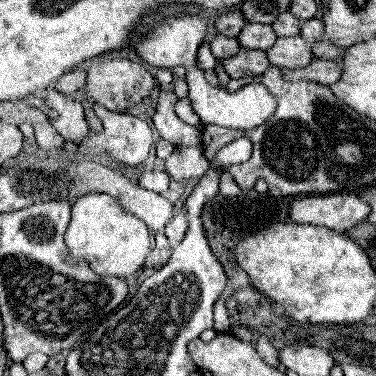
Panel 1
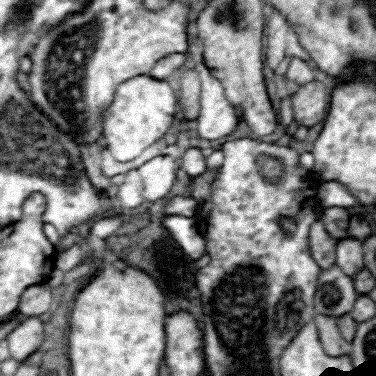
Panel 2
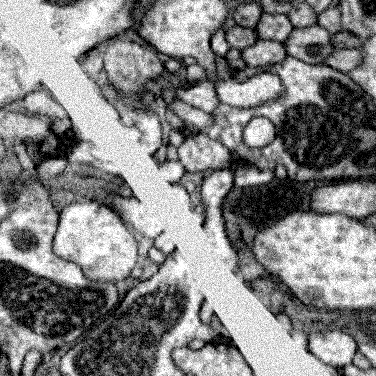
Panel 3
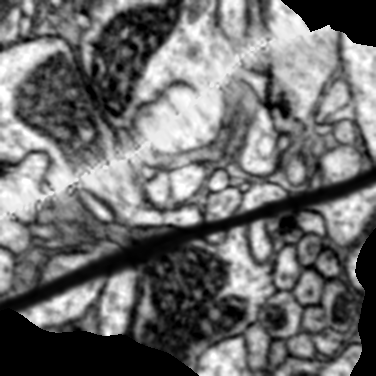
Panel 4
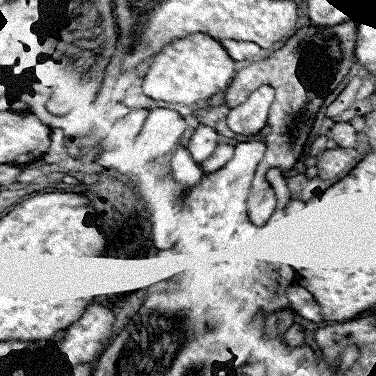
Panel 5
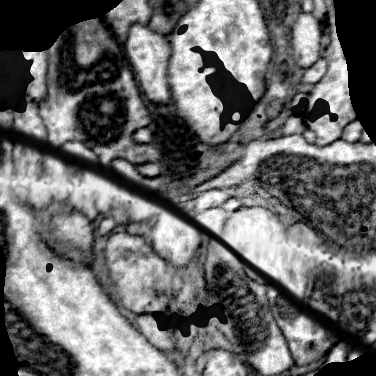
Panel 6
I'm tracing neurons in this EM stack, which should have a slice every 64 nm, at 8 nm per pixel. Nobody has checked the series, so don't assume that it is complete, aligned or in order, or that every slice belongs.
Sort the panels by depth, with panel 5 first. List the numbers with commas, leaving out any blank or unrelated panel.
5, 2, 4, 3, 1, 6

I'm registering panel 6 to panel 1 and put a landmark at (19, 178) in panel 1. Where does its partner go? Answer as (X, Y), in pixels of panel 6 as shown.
(251, 343)

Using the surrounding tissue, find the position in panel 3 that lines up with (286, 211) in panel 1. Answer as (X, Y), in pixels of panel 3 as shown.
(302, 199)

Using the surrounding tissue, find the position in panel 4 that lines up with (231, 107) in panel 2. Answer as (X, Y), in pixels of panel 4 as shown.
(273, 147)

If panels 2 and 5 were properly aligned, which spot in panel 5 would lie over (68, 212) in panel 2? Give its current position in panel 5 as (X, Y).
(82, 125)

